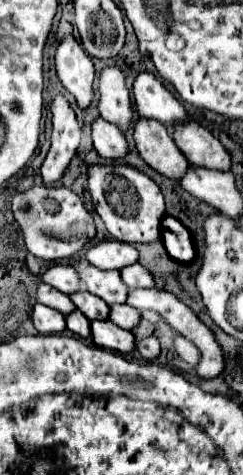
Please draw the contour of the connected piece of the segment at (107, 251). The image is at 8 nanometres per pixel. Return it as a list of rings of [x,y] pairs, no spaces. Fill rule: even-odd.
[[[101,241],[87,251],[87,261],[97,269],[123,269],[137,263],[137,259],[137,249],[119,241]]]

